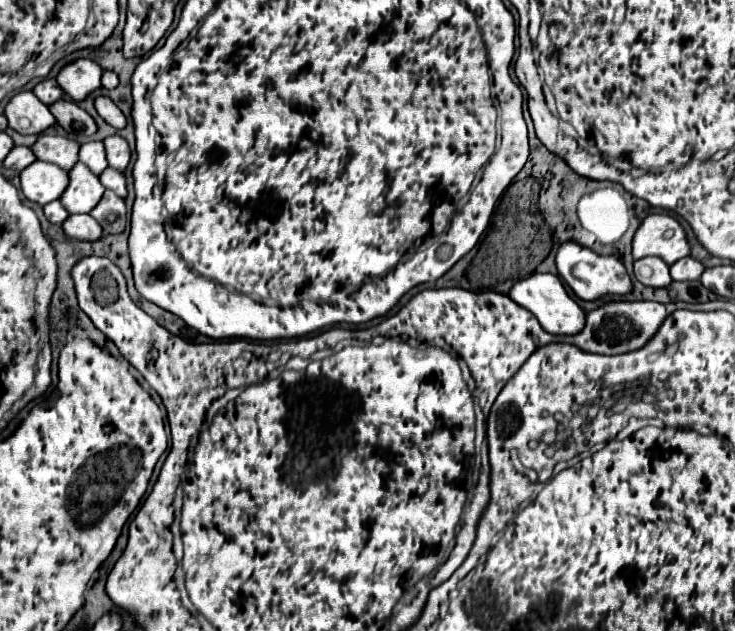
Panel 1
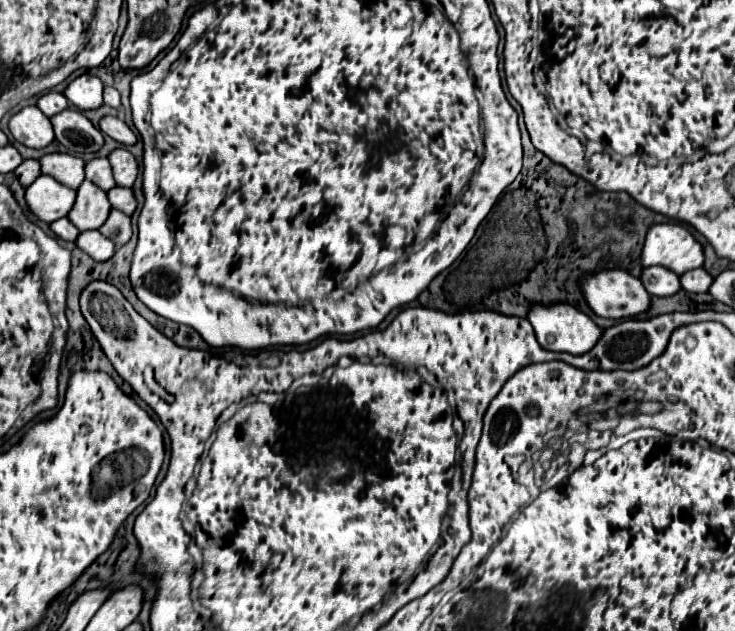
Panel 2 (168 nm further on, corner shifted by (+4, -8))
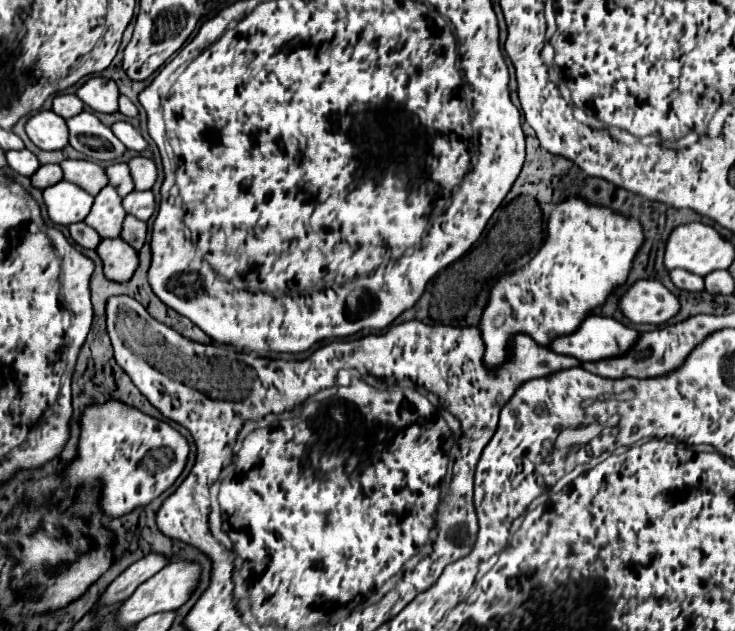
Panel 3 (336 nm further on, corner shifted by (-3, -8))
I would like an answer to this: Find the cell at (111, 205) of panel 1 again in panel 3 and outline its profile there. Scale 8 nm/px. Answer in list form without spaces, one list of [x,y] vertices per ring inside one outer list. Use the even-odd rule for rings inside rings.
[[[126,216],[122,240],[126,240],[134,250],[140,250],[140,248],[144,246],[144,242],[146,242],[146,232],[148,232],[146,222],[136,220],[134,216]]]

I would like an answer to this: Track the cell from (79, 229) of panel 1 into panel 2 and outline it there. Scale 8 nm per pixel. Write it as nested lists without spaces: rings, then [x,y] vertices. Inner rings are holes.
[[[97,230],[81,232],[77,236],[75,244],[77,244],[77,248],[87,252],[97,262],[109,260],[109,256],[113,256],[113,252],[115,252],[115,244],[109,238],[105,238],[101,232],[97,232]]]

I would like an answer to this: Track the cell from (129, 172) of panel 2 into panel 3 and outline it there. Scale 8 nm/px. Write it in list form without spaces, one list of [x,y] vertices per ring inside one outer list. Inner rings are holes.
[[[136,156],[128,162],[136,190],[152,190],[156,182],[156,164],[144,156]]]

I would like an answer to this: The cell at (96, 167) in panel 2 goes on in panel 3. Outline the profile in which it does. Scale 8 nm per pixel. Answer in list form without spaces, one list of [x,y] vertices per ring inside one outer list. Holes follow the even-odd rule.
[[[112,164],[106,168],[110,184],[116,188],[116,192],[124,198],[134,190],[134,182],[130,176],[130,168],[126,164]]]

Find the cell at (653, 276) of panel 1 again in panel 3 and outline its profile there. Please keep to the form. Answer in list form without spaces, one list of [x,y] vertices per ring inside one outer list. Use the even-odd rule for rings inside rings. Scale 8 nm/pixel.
[[[672,270],[672,272],[670,272],[670,278],[672,278],[672,282],[674,282],[678,288],[692,290],[692,292],[704,290],[704,278],[702,278],[702,276],[696,276],[696,274],[688,272],[688,270]]]

